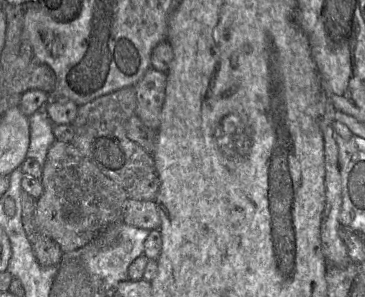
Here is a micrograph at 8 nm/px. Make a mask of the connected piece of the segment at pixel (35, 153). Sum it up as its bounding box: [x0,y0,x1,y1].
[26,110,56,167]

